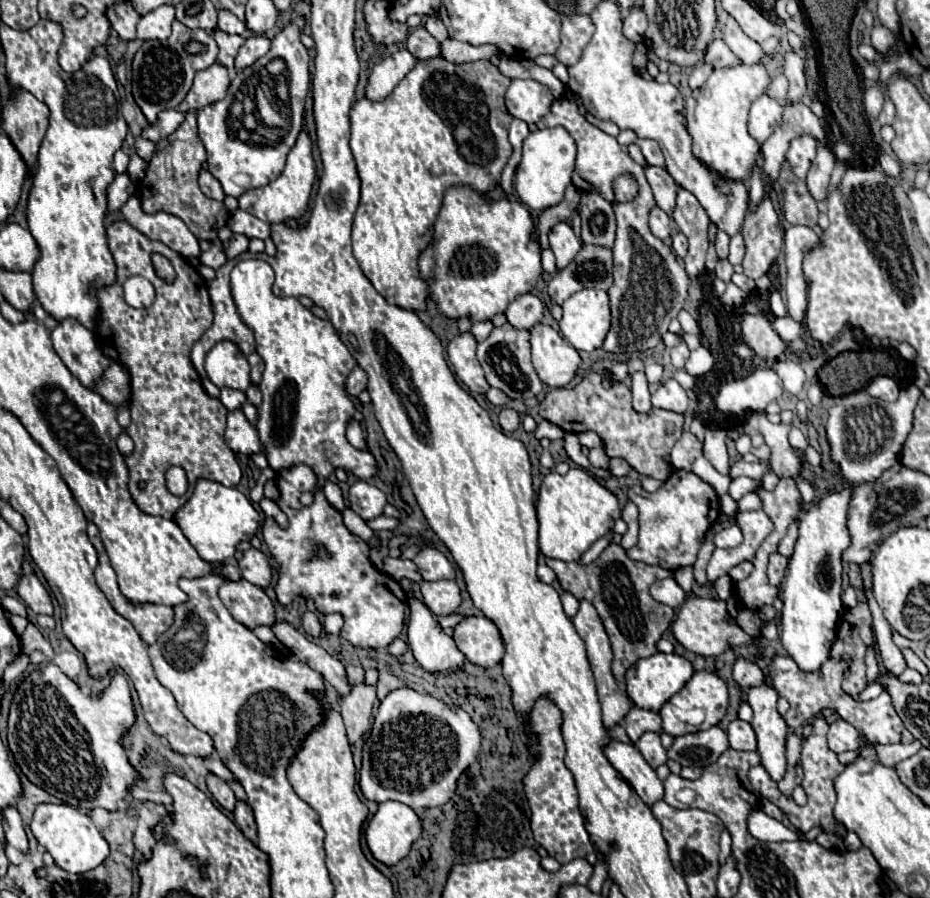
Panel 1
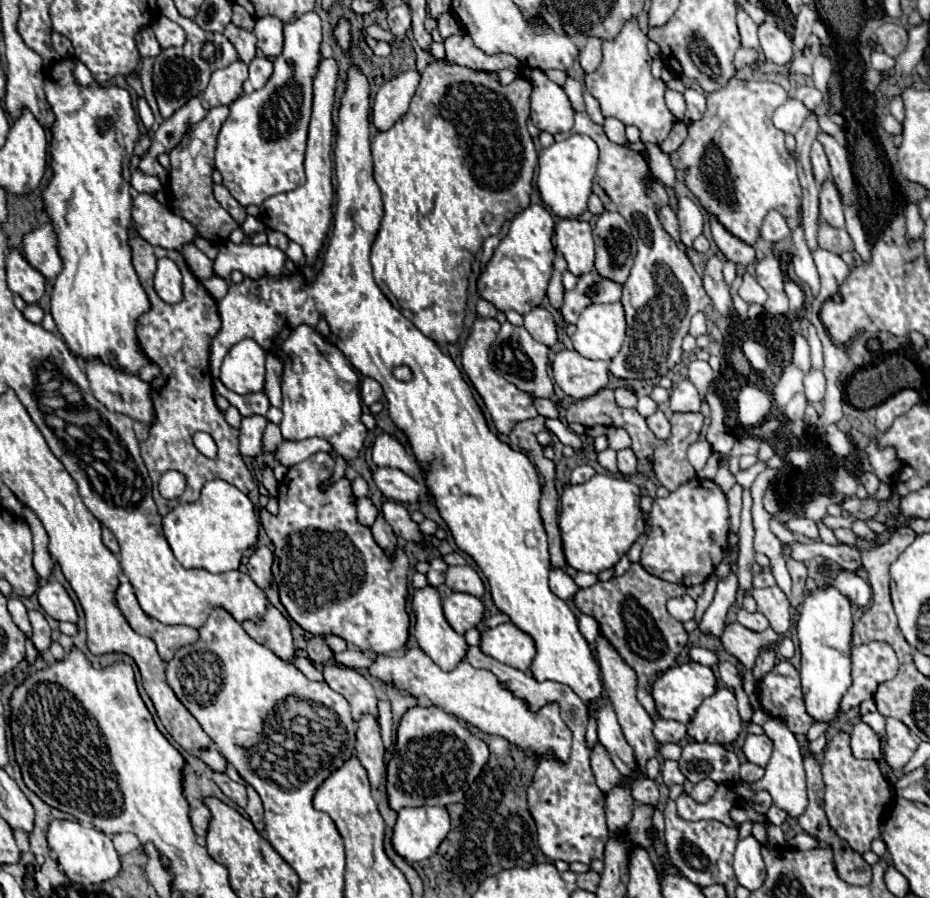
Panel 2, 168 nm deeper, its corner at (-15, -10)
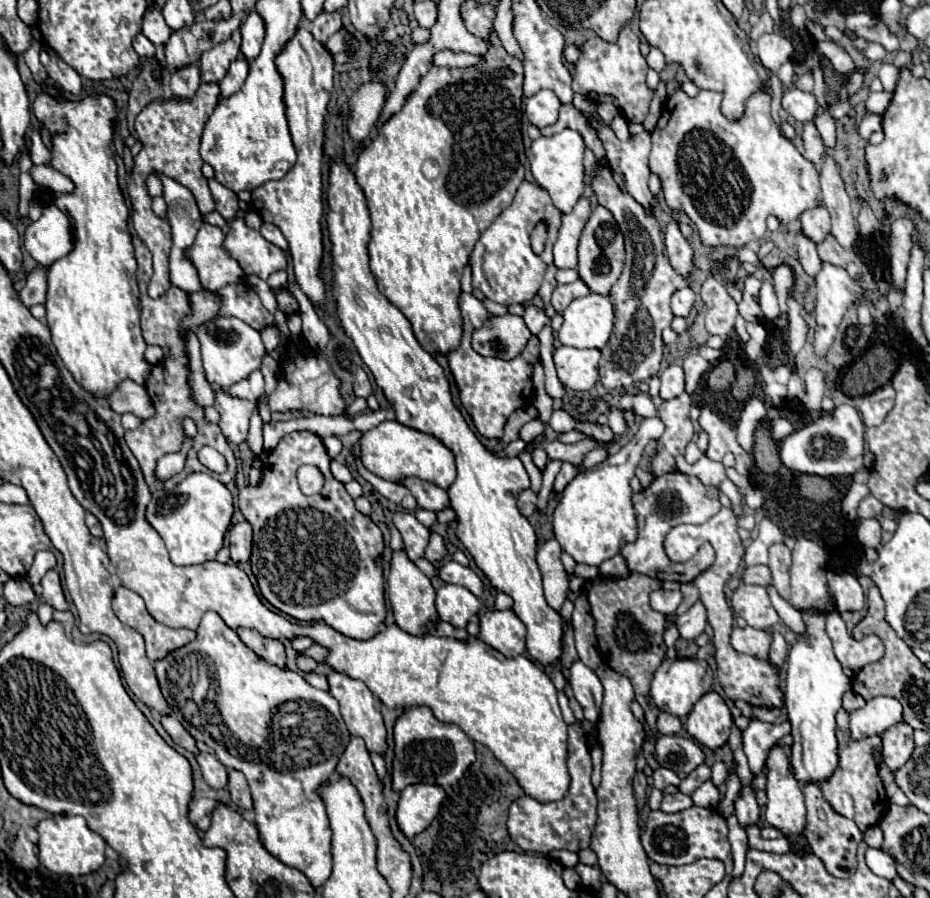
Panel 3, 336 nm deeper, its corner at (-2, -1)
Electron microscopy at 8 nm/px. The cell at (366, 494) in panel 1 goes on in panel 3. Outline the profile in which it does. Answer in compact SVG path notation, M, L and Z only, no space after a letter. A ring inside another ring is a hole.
M395 512L393 524L401 532L401 538L403 538L403 544L405 544L405 550L407 550L409 560L423 558L423 552L425 552L425 548L429 544L429 536L431 536L429 528L425 528L409 512Z

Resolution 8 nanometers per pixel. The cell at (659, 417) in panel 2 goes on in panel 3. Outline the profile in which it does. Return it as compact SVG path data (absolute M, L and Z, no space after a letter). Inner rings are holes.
M645 418L629 444L621 446L617 454L609 456L599 466L585 470L569 482L561 502L555 508L553 530L561 548L571 554L575 562L599 566L601 562L619 554L625 544L637 540L637 522L631 502L633 490L629 480L635 476L635 466L639 464L645 444L653 438L659 438L663 430L665 424L659 418Z

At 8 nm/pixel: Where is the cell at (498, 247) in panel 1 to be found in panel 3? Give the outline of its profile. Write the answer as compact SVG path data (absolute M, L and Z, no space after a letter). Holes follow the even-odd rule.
M523 180L521 186L517 188L517 194L511 206L507 206L493 220L493 224L481 234L481 238L477 240L469 256L473 288L481 290L489 300L505 304L505 306L531 302L539 292L547 264L541 260L541 256L537 256L531 250L529 234L535 228L535 224L543 218L549 224L549 242L555 242L561 216L563 214L553 206L549 192L545 188Z

